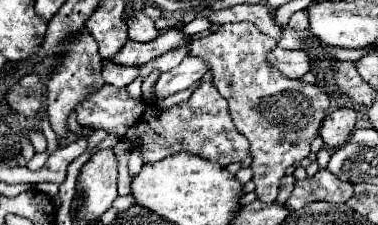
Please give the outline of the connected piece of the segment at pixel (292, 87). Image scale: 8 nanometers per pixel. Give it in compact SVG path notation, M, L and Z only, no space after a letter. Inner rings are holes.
M251 22L219 26L217 32L189 44L191 56L209 62L213 84L229 102L237 130L251 142L253 182L257 184L255 194L261 202L273 202L277 198L279 180L285 176L285 168L299 166L299 162L309 156L309 146L329 108L329 96L323 88L285 78L279 70L269 66L267 54L275 46L277 40L261 34Z

